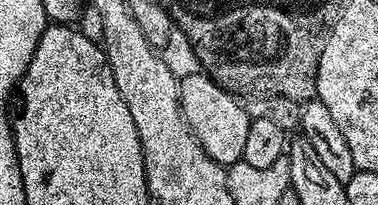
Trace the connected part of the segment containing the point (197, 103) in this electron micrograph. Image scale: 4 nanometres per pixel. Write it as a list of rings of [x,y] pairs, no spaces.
[[[195,70],[189,76],[181,75],[180,81],[180,109],[187,122],[189,130],[196,135],[196,141],[214,158],[214,162],[231,166],[244,159],[246,150],[246,133],[250,131],[252,120],[248,112],[239,104],[233,93],[216,84],[203,71]]]

